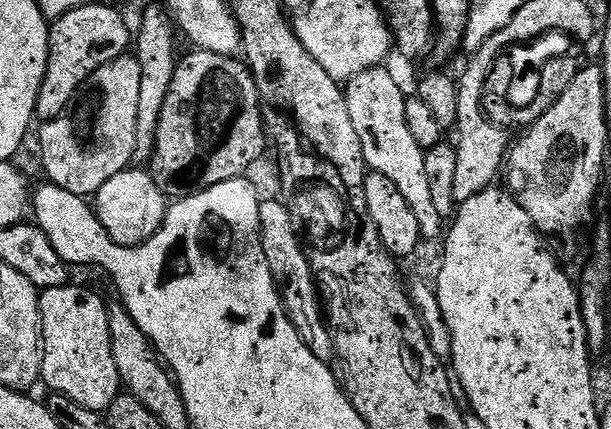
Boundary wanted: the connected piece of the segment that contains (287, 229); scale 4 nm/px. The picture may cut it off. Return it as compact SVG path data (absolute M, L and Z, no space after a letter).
M266 198L259 209L263 253L267 255L267 265L271 267L273 280L277 282L281 304L285 306L291 325L295 325L299 337L303 337L303 345L307 345L307 349L311 349L311 353L315 353L319 361L329 363L333 338L323 314L323 299L318 292L313 270L309 267L309 258L305 256L302 240L297 234L293 216L290 215L288 206L280 198L277 199Z

